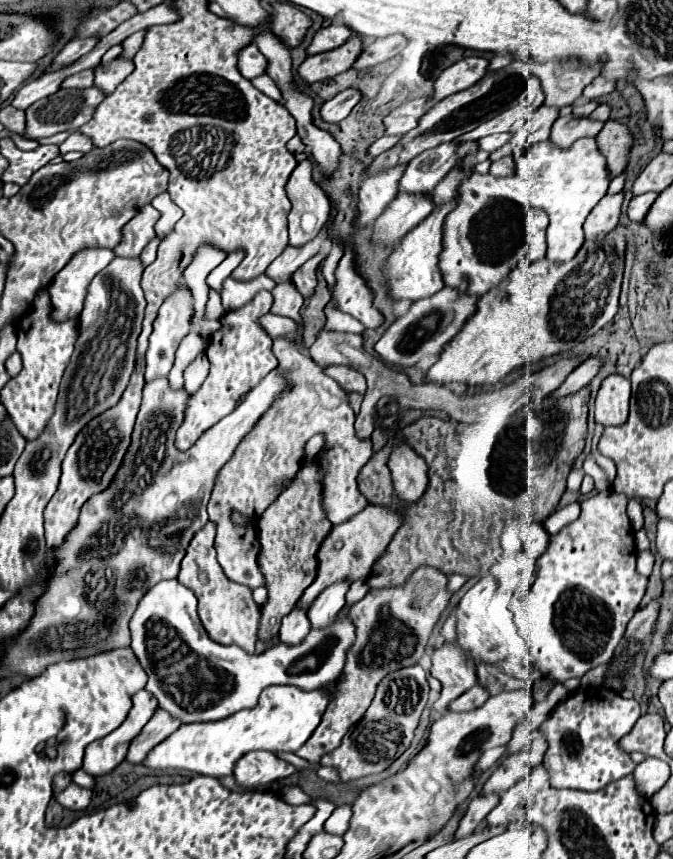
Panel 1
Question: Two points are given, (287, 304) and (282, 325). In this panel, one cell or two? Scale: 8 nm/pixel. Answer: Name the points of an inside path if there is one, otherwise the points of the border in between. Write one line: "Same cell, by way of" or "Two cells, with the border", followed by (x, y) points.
Two cells, with the border (269, 312), (273, 312), (273, 314), (281, 314), (281, 316), (286, 316), (290, 319), (293, 319), (297, 323), (295, 335)

